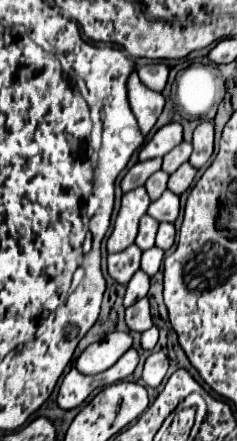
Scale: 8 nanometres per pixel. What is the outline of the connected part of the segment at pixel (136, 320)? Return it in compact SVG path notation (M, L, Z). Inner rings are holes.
M142 298L136 304L132 304L130 308L126 308L126 324L134 332L144 332L144 330L152 328L148 298Z

